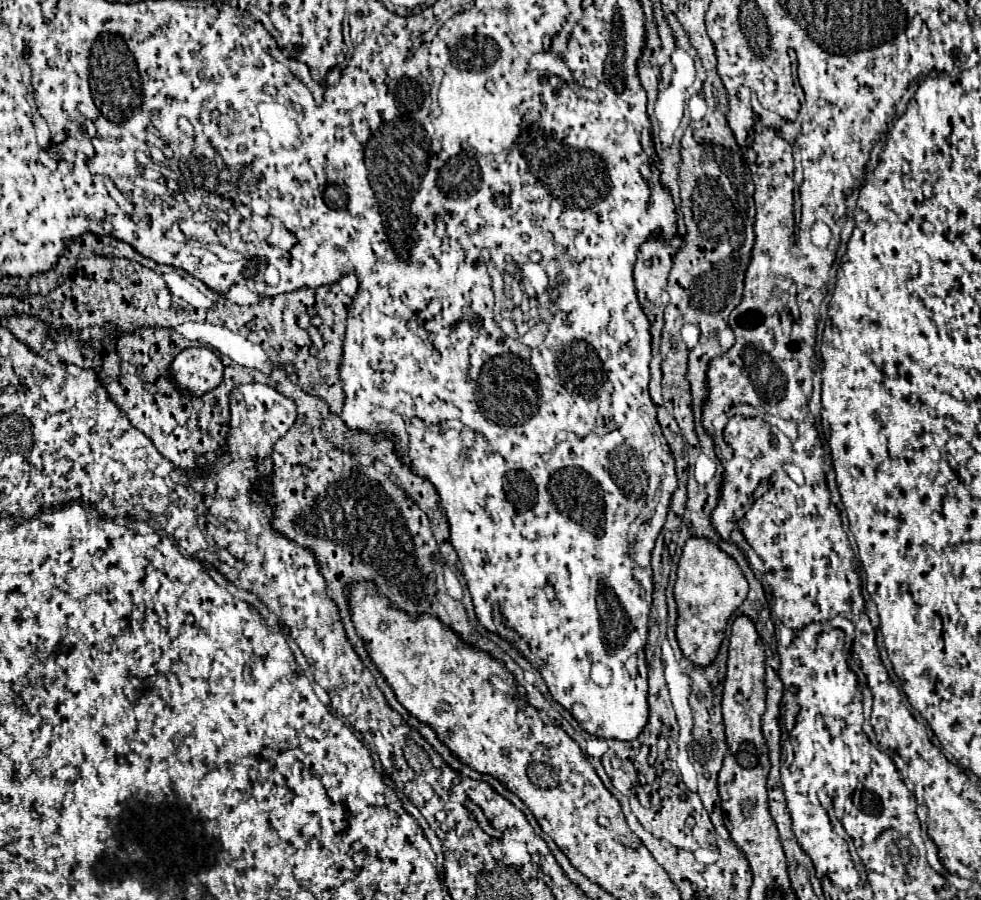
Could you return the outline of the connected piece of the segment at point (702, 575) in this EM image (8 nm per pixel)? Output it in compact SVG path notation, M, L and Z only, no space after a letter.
M689 539L683 547L683 555L677 567L675 603L677 603L677 641L683 655L697 667L707 667L715 661L719 645L725 637L725 627L731 613L745 601L749 585L739 565L717 549L711 541Z

